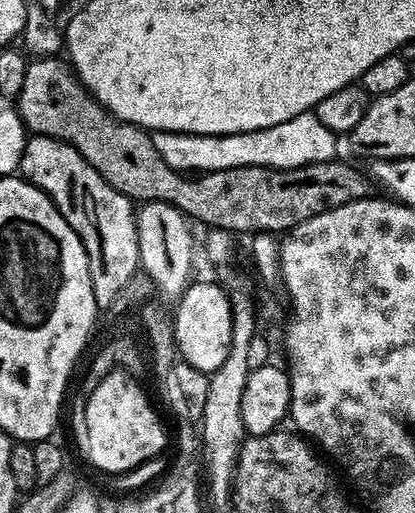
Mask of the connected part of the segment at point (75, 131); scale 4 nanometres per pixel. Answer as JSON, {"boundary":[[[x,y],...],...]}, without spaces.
{"boundary":[[[35,56],[24,71],[24,85],[16,102],[18,114],[31,134],[39,137],[51,137],[68,143],[80,151],[82,158],[98,172],[116,191],[134,203],[163,201],[175,205],[187,218],[195,222],[203,221],[210,229],[233,230],[235,234],[273,233],[285,235],[300,223],[312,219],[329,209],[340,207],[344,203],[359,201],[371,196],[372,182],[365,172],[345,165],[341,159],[312,163],[295,169],[265,169],[264,167],[232,167],[224,171],[212,171],[194,175],[191,181],[185,181],[177,169],[168,167],[160,153],[156,151],[153,136],[138,125],[129,125],[127,121],[116,119],[96,98],[83,87],[69,60],[61,56]]]}

